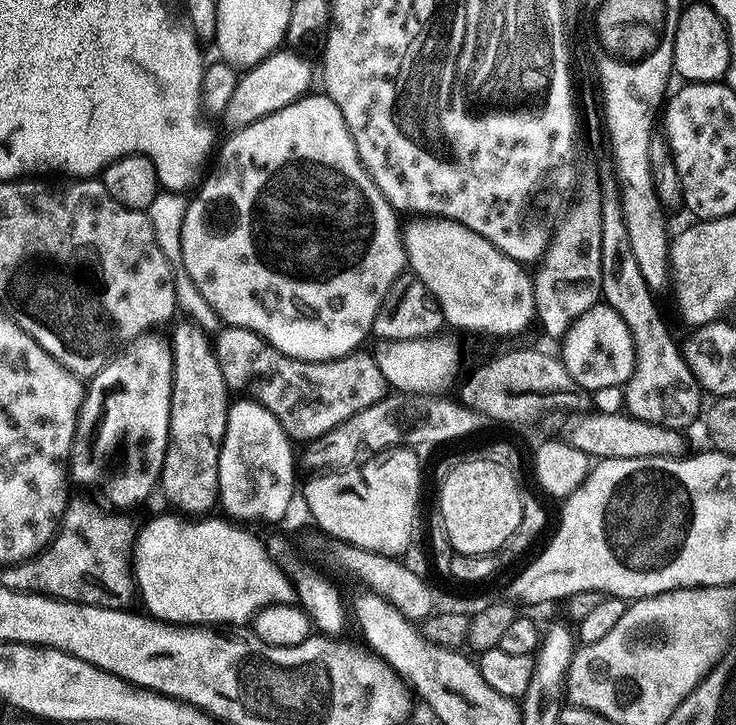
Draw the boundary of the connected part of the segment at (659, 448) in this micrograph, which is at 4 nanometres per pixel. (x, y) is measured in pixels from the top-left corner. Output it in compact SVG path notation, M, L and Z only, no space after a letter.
M601 412L570 413L560 424L559 439L582 450L590 458L601 460L625 460L630 457L663 456L675 458L684 451L683 433L679 429L666 428L660 424L647 423L620 413L602 414Z

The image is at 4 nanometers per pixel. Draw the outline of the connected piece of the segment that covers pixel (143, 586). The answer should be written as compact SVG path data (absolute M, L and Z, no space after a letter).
M156 516L144 529L137 531L134 536L134 543L130 548L130 572L134 577L134 588L138 593L138 600L144 603L143 611L153 620L164 621L173 626L224 626L220 624L244 624L253 619L256 613L261 612L263 608L269 608L271 604L291 604L294 600L293 582L279 568L278 565L268 556L268 551L262 543L261 537L251 536L244 528L235 528L227 519L224 520L206 520L210 518L185 518L178 516Z

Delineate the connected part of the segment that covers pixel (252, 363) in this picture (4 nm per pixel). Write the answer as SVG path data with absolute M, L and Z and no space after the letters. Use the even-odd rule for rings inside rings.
M228 326L223 329L220 341L215 341L217 353L233 352L236 356L245 356L248 365L240 360L227 361L226 368L229 373L236 372L236 384L245 388L251 399L257 400L264 396L260 403L263 408L270 410L274 418L278 418L284 432L293 441L308 440L315 442L321 436L334 430L346 418L358 414L363 408L375 404L381 391L378 382L386 382L381 372L381 365L377 357L371 356L365 350L351 352L340 360L296 360L293 356L268 356L268 352L276 348L269 344L249 328ZM276 360L276 372L272 372L272 384L258 384L252 372L268 372L268 364Z

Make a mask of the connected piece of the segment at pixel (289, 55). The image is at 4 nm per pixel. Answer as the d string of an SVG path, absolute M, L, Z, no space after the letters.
M277 50L266 57L261 64L247 69L239 77L234 90L234 98L230 98L228 109L222 114L232 126L253 124L263 116L290 106L295 100L309 95L312 84L312 64L304 56L296 52Z

